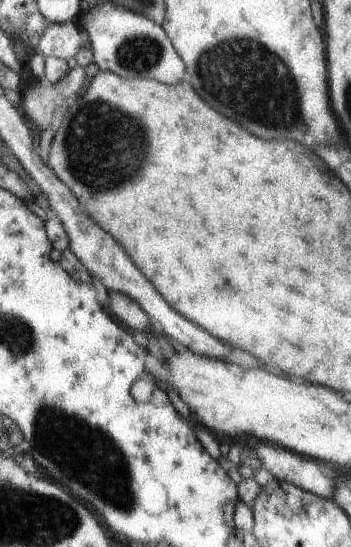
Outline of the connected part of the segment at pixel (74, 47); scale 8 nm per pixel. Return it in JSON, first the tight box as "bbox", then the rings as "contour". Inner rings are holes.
{"bbox":[37,22,80,62],"contour":[[[77,22],[48,23],[38,39],[37,51],[66,62],[76,57],[80,48],[80,27]]]}

